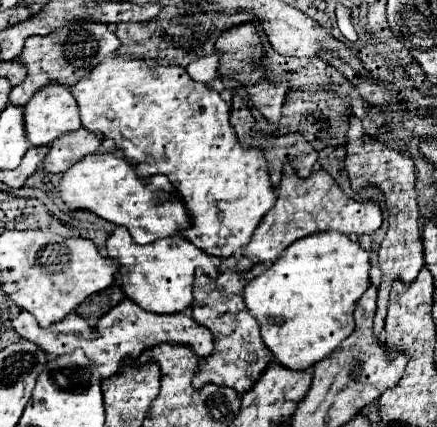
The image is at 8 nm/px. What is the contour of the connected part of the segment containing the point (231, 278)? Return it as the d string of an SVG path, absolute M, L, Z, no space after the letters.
M231 257L221 263L217 279L203 275L203 277L197 277L193 283L195 301L191 305L191 317L197 323L205 325L213 333L213 339L215 339L213 353L199 361L199 371L193 377L195 389L207 383L215 383L215 385L233 387L237 393L245 393L253 387L257 377L271 363L271 355L261 339L259 325L249 313L249 309L245 307L243 297L241 297L243 285L247 281L249 281L249 269L241 267L239 261Z

